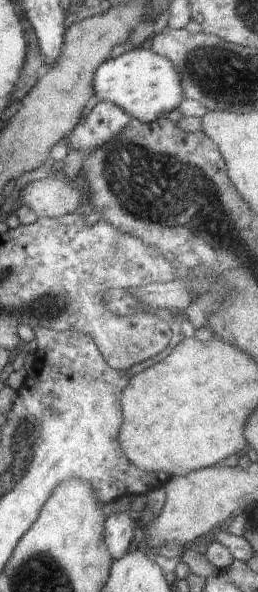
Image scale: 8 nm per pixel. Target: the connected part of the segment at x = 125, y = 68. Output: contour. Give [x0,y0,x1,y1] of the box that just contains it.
[93,46,185,124]

